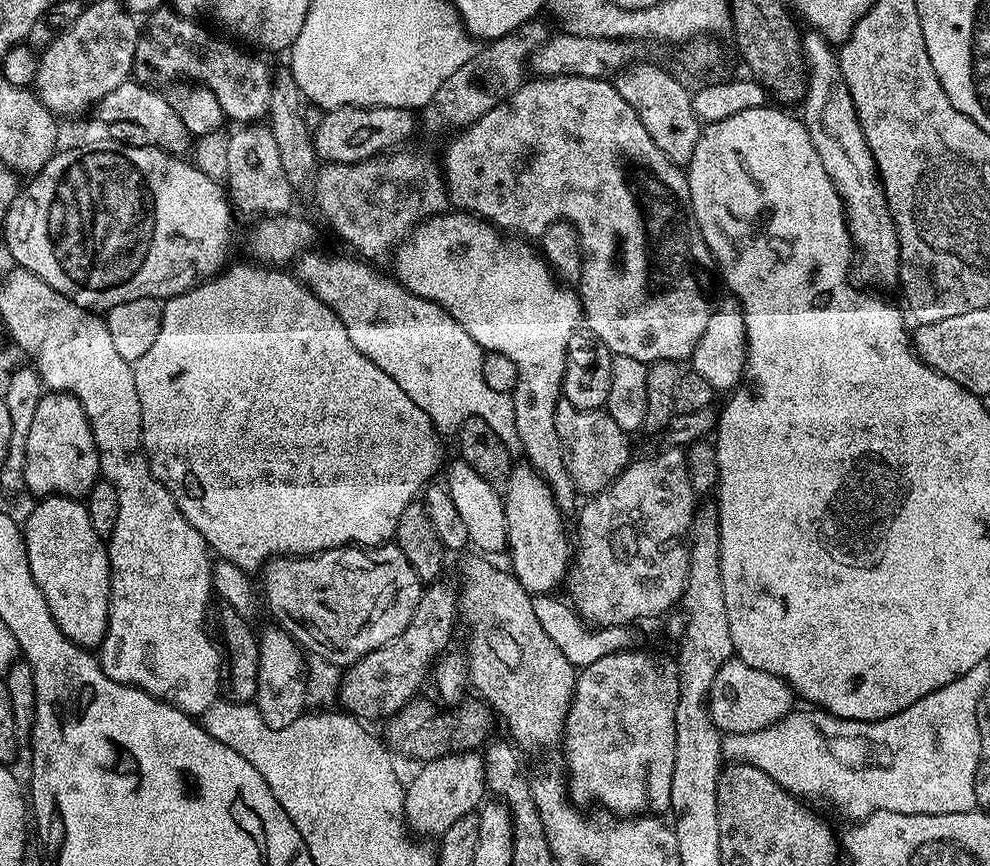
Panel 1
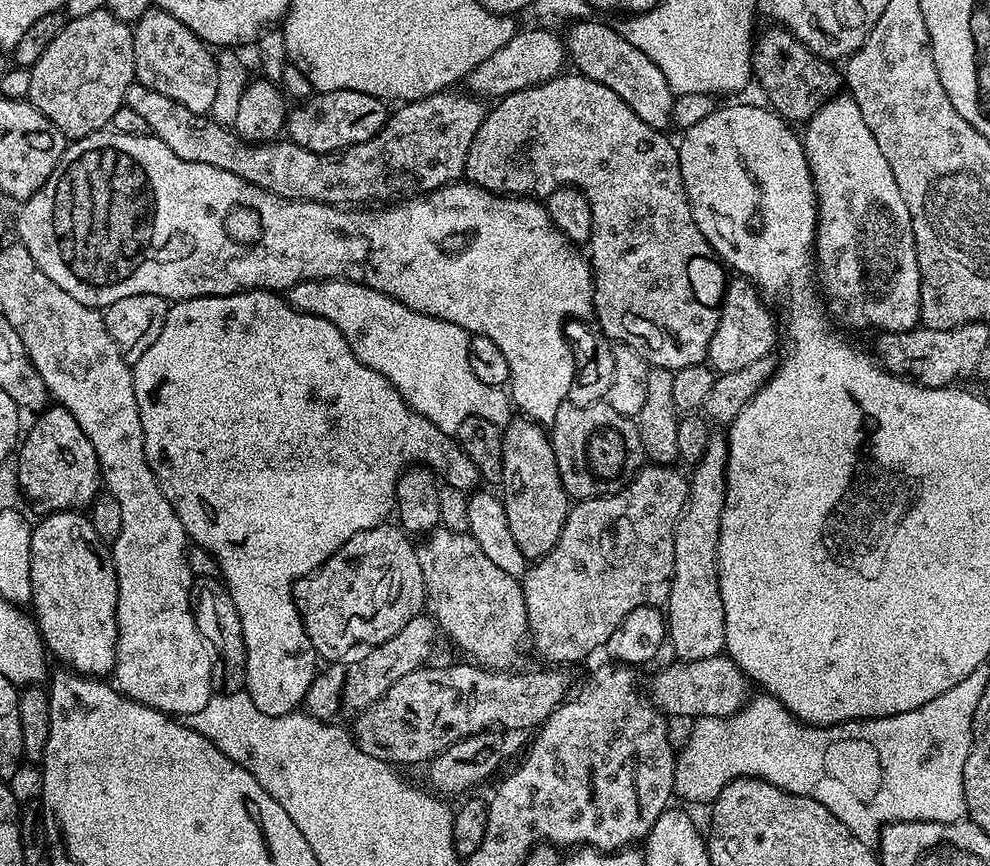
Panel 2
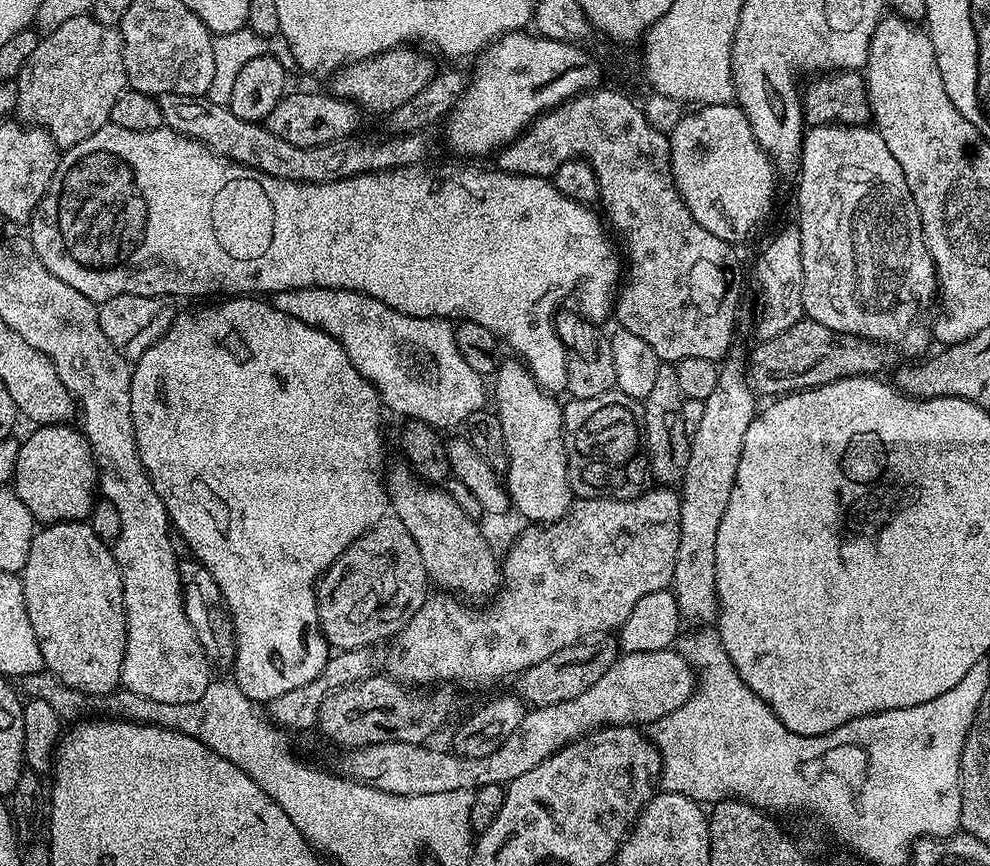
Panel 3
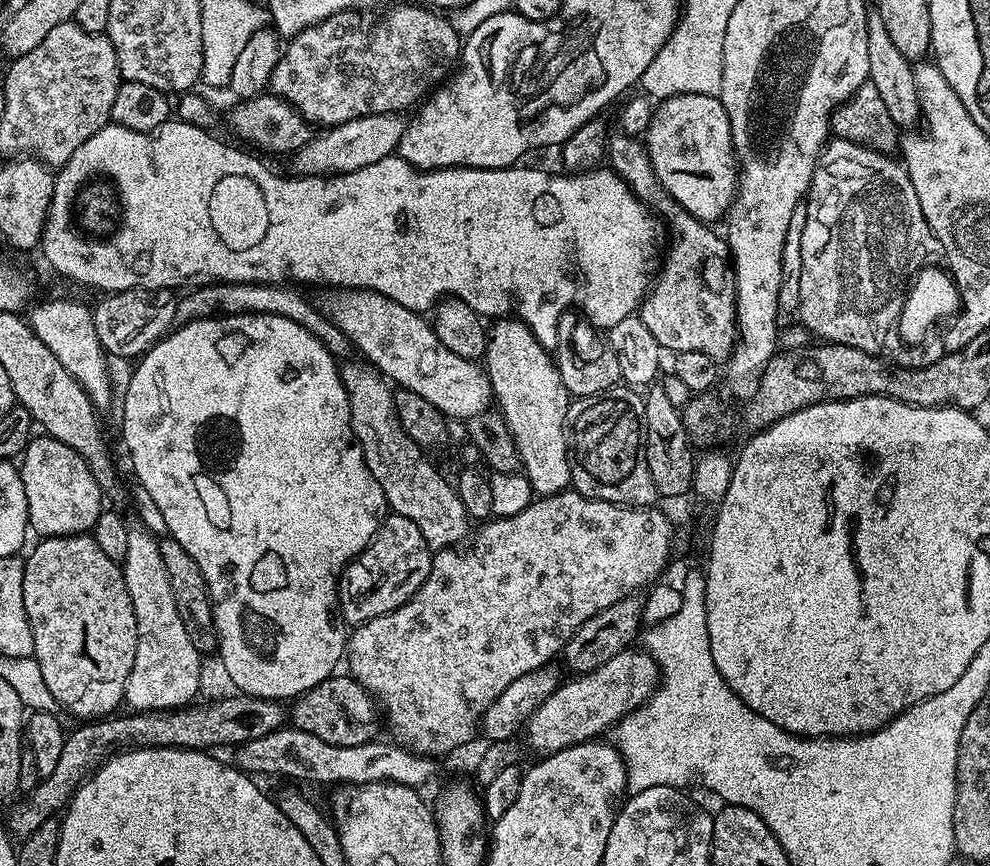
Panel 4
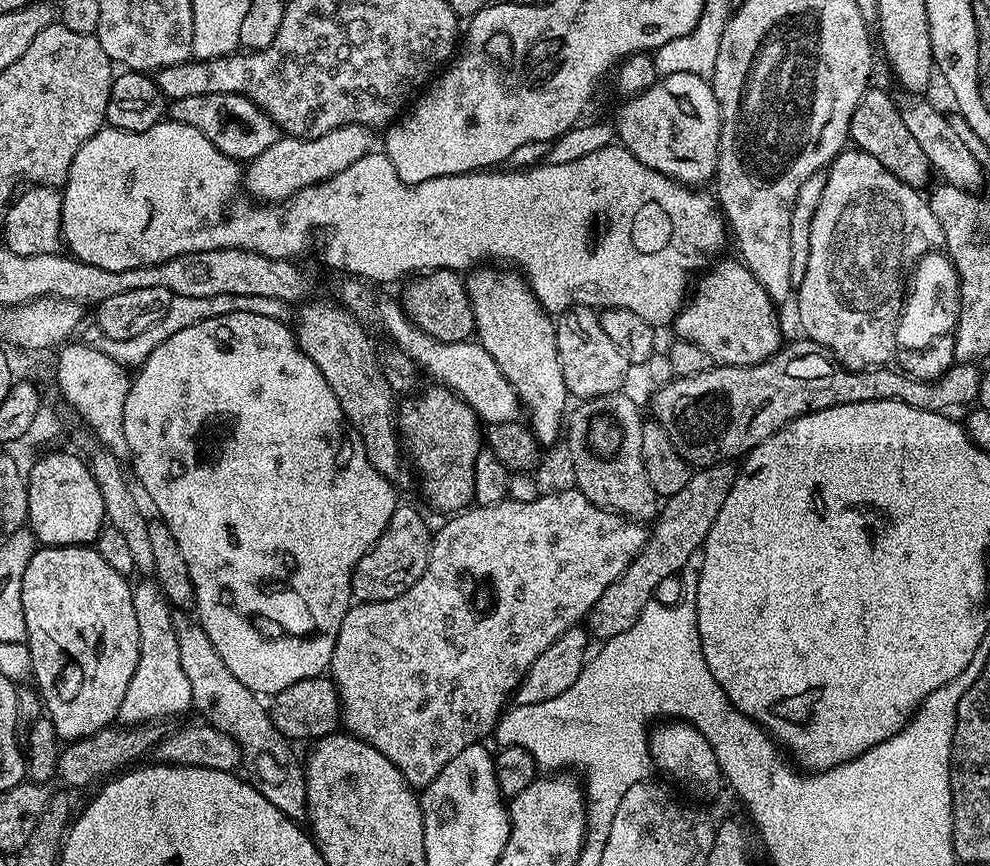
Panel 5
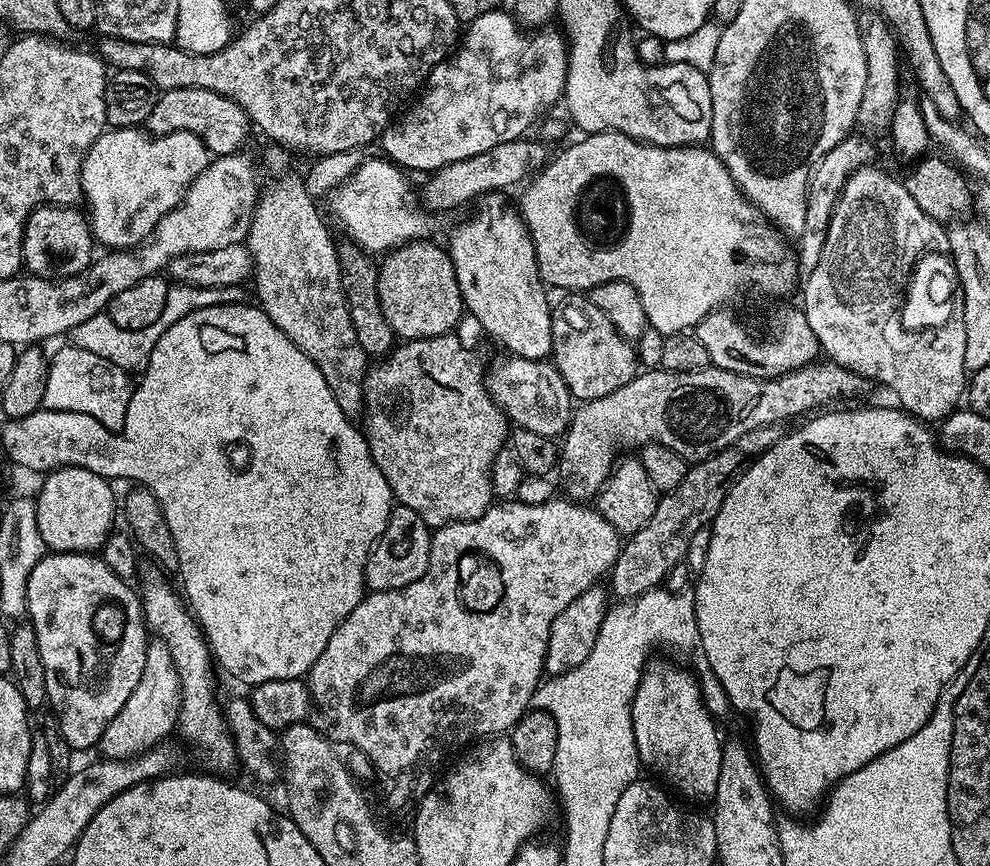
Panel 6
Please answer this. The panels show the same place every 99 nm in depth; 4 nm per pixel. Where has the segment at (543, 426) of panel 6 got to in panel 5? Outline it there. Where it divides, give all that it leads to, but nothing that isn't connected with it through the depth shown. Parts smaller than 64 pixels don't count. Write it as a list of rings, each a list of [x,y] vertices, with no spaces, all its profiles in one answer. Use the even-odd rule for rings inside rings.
[[[344,278],[340,284],[339,303],[355,320],[369,329],[377,328],[385,332],[393,340],[395,347],[412,360],[421,373],[424,372],[441,388],[448,388],[452,393],[472,408],[477,417],[485,425],[498,422],[510,422],[521,415],[522,405],[519,396],[506,382],[506,378],[498,370],[494,358],[486,354],[486,350],[478,342],[471,339],[449,344],[437,344],[430,334],[426,334],[418,325],[412,323],[404,313],[399,299],[391,300],[388,296],[380,296],[381,289],[359,278]]]

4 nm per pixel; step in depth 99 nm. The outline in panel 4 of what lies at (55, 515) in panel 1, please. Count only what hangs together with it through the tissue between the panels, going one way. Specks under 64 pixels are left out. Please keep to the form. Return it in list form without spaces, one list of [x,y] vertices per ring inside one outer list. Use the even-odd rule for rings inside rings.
[[[91,534],[82,536],[50,536],[39,541],[40,545],[27,553],[24,560],[24,577],[22,578],[22,598],[26,606],[26,618],[30,622],[30,630],[34,634],[34,655],[38,666],[42,666],[42,679],[54,694],[57,705],[65,708],[72,716],[81,716],[84,722],[93,722],[101,718],[109,717],[115,713],[119,704],[125,703],[124,691],[126,690],[126,678],[130,678],[130,670],[134,670],[134,654],[138,646],[138,626],[134,618],[134,606],[130,602],[130,594],[126,590],[126,582],[121,565],[117,561],[106,558],[105,552],[94,542]]]

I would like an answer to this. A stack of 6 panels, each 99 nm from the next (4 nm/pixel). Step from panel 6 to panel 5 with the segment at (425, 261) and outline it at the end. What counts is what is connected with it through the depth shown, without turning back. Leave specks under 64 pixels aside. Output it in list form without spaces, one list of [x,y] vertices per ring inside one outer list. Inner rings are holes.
[[[439,268],[437,272],[425,272],[409,279],[404,286],[404,313],[412,323],[418,325],[426,334],[430,334],[430,338],[434,338],[437,344],[462,342],[475,333],[476,319],[472,313],[472,303],[468,301],[466,280],[461,273]]]

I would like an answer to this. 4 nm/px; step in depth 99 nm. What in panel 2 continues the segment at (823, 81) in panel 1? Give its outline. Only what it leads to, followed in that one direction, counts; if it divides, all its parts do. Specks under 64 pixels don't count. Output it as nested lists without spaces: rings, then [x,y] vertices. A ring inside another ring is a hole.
[[[843,94],[844,96],[836,96],[833,100],[828,100],[816,113],[812,116],[812,121],[808,124],[808,129],[802,132],[802,143],[804,145],[804,157],[808,159],[808,168],[812,171],[812,185],[816,187],[816,243],[814,245],[814,276],[818,281],[818,288],[820,284],[819,291],[825,292],[828,295],[827,303],[830,305],[832,303],[832,308],[845,320],[848,324],[853,324],[856,328],[871,327],[873,322],[878,320],[878,312],[880,312],[880,304],[876,304],[880,300],[880,294],[882,294],[882,274],[884,274],[884,264],[900,264],[900,248],[910,248],[910,233],[912,232],[912,219],[910,218],[910,210],[906,206],[906,198],[902,198],[902,190],[898,190],[898,182],[894,182],[894,170],[890,170],[890,162],[886,162],[885,156],[882,155],[882,149],[878,147],[878,141],[874,139],[874,134],[870,130],[870,126],[866,126],[866,122],[862,118],[862,110],[856,105],[855,100],[852,99],[851,95]]]

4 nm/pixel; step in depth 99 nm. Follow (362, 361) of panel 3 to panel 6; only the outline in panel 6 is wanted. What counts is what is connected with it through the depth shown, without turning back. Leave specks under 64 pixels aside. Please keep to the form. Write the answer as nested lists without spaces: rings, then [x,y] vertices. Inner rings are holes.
[[[173,283],[166,294],[166,306],[162,306],[162,314],[158,322],[150,326],[142,326],[142,330],[122,330],[122,326],[115,325],[114,321],[108,317],[107,311],[102,311],[94,314],[94,318],[86,318],[86,322],[72,328],[70,344],[73,348],[95,354],[97,358],[106,358],[106,362],[114,362],[114,366],[118,366],[123,372],[139,374],[150,362],[150,354],[154,354],[154,346],[158,346],[158,338],[162,338],[162,334],[170,330],[170,326],[174,326],[178,318],[186,318],[186,314],[194,310],[206,310],[206,306],[243,304],[246,300],[244,290],[240,286],[203,288],[202,286]]]

